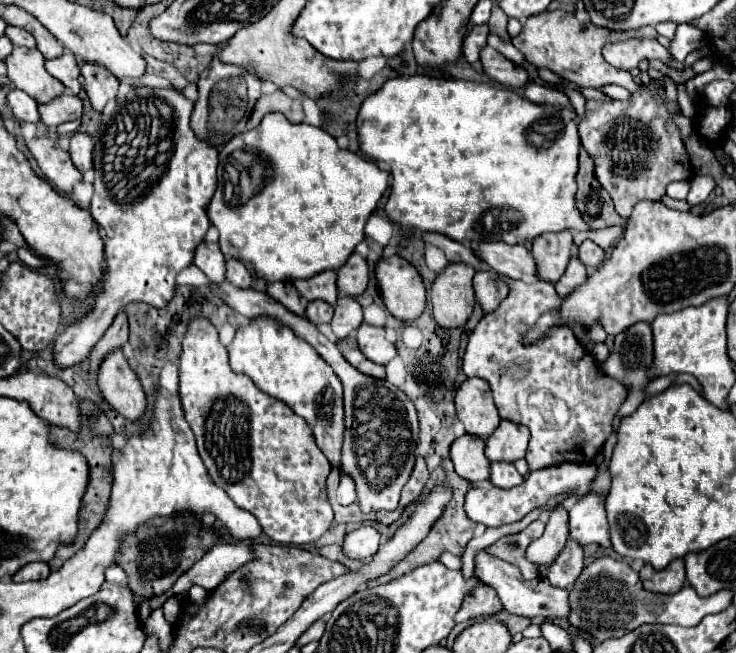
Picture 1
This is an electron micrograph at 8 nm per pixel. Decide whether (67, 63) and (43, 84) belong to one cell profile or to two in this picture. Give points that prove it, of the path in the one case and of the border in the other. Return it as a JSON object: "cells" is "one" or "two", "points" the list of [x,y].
{"cells":"two","points":[[46,60],[44,66],[48,74],[63,83],[67,91]]}

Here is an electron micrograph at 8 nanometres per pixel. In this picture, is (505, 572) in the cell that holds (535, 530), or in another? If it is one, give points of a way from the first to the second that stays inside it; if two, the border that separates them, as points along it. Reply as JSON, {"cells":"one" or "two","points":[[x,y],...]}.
{"cells":"two","points":[[486,549],[491,555],[499,557],[499,559],[511,563],[511,565],[516,565],[521,570],[523,579],[533,580],[545,575]]}

